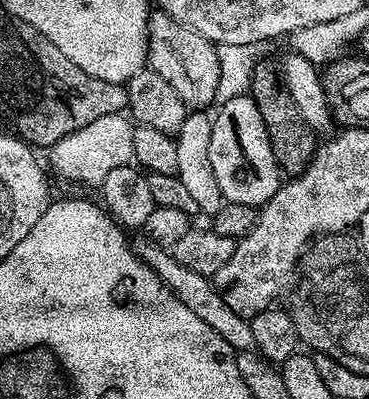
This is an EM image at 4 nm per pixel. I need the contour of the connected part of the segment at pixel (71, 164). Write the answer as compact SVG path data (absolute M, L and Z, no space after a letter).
M116 112L95 118L95 122L87 122L83 130L75 130L75 134L67 134L67 138L59 138L59 142L55 142L47 152L51 172L53 167L52 175L62 176L73 184L99 186L111 170L119 170L119 166L133 160L134 127L134 121L128 115Z

